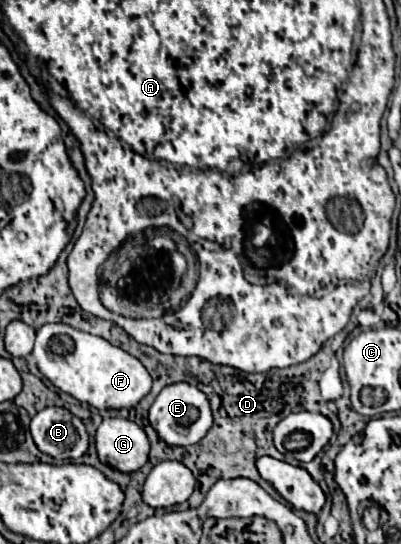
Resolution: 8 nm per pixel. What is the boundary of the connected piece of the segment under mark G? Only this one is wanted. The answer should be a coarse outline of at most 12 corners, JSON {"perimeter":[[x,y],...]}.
{"perimeter":[[104,418],[98,458],[120,472],[148,462],[148,436],[128,418]]}

